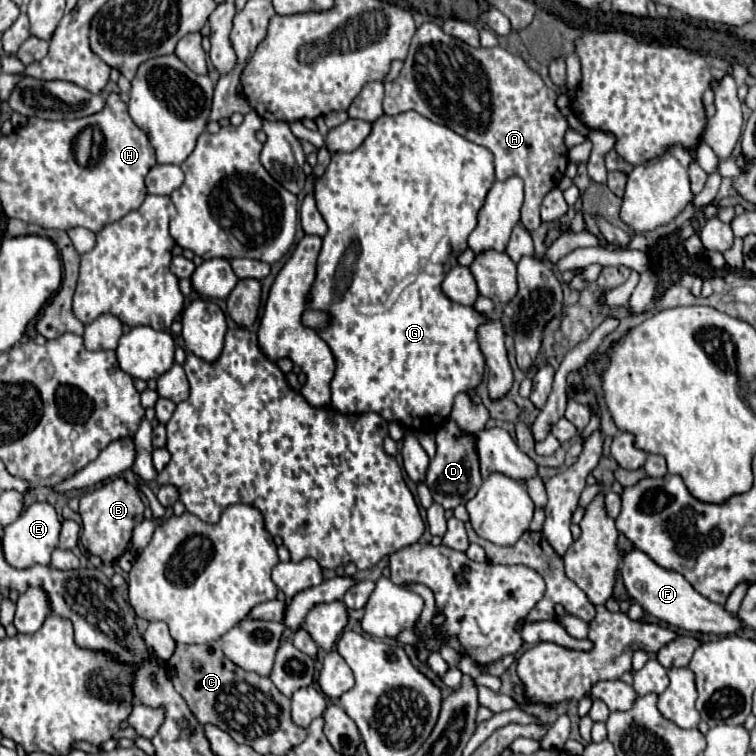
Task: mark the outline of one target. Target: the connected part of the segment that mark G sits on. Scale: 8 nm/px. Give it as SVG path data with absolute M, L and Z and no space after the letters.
M407 111L407 113L395 115L395 117L383 115L381 119L377 119L377 123L373 123L371 133L361 143L359 149L355 149L351 153L337 153L335 157L331 157L331 163L329 163L325 175L315 183L317 207L321 211L329 231L323 237L323 249L317 259L317 277L309 291L307 307L315 309L315 311L325 311L329 315L329 325L319 329L317 333L329 345L329 349L335 357L335 365L337 365L335 375L331 379L333 409L337 409L339 413L345 413L345 415L357 415L357 413L361 415L361 413L373 411L373 413L379 413L385 421L397 421L399 425L403 425L409 431L433 433L449 417L455 395L467 393L467 391L479 387L479 383L483 379L483 371L485 371L485 357L479 349L477 327L483 325L487 321L487 317L483 313L475 311L473 307L459 305L459 303L447 299L441 291L441 283L443 283L445 275L449 273L449 269L453 265L457 265L457 257L467 249L467 237L477 225L477 211L481 209L481 203L485 201L485 195L487 195L489 187L493 185L493 181L495 181L493 155L487 147L481 147L481 145L457 135L455 131L451 131L445 125L429 121L427 117L423 117L415 111Z

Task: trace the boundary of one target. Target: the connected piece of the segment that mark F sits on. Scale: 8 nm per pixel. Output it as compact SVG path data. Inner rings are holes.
M637 549L625 555L625 559L621 563L621 575L625 581L627 593L647 613L651 613L653 617L657 617L669 625L675 625L675 627L691 631L691 633L715 633L715 635L731 635L731 633L745 629L745 625L739 621L737 615L729 613L723 605L717 605L717 603L709 601L707 597L703 597L701 593L697 593L681 573L663 569L661 565L657 565L655 561L651 561L645 553L641 553Z

